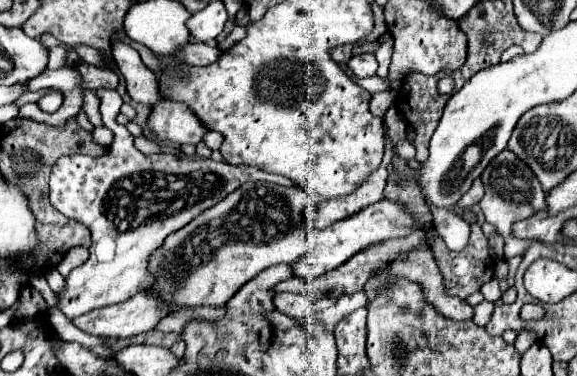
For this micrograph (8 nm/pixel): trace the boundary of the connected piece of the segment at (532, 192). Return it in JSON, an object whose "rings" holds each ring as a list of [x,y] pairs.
{"rings":[[[504,149],[498,157],[494,157],[488,163],[488,167],[482,171],[480,179],[484,185],[484,197],[478,205],[484,213],[484,219],[488,223],[492,223],[496,227],[496,231],[504,237],[504,259],[508,261],[510,257],[524,255],[524,251],[530,247],[530,241],[514,239],[510,229],[516,221],[522,221],[522,219],[534,215],[536,211],[544,209],[544,191],[540,189],[540,181],[536,179],[532,169],[508,149]]]}

